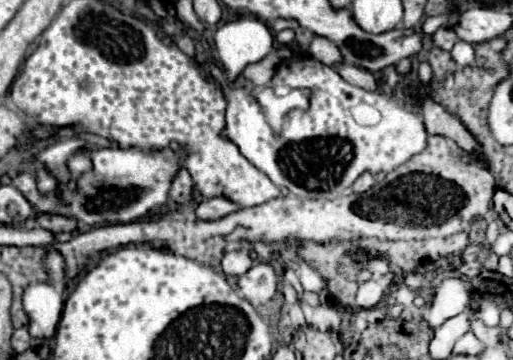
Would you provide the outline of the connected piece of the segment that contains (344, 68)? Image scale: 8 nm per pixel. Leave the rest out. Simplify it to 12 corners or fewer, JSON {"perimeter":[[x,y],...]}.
{"perimeter":[[337,66],[341,78],[369,92],[379,90],[379,82],[363,68]]}

